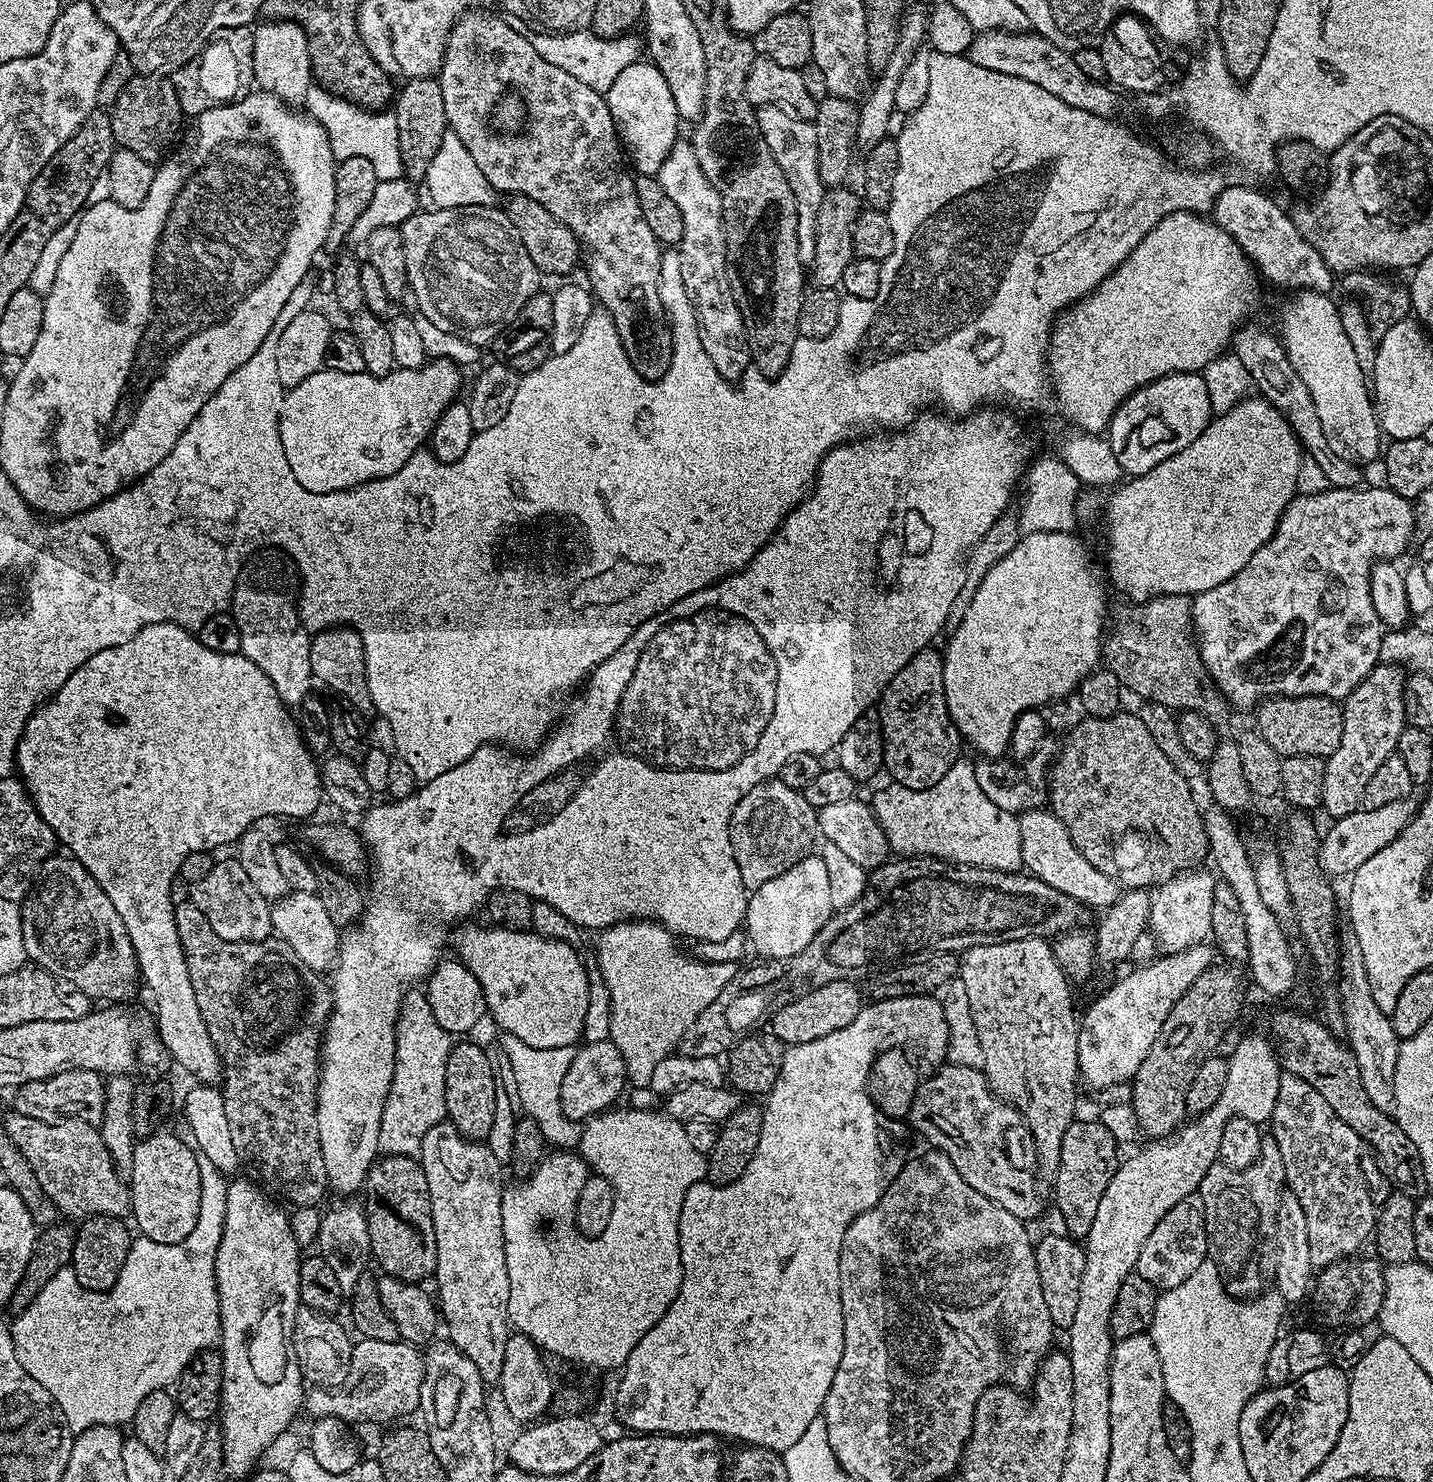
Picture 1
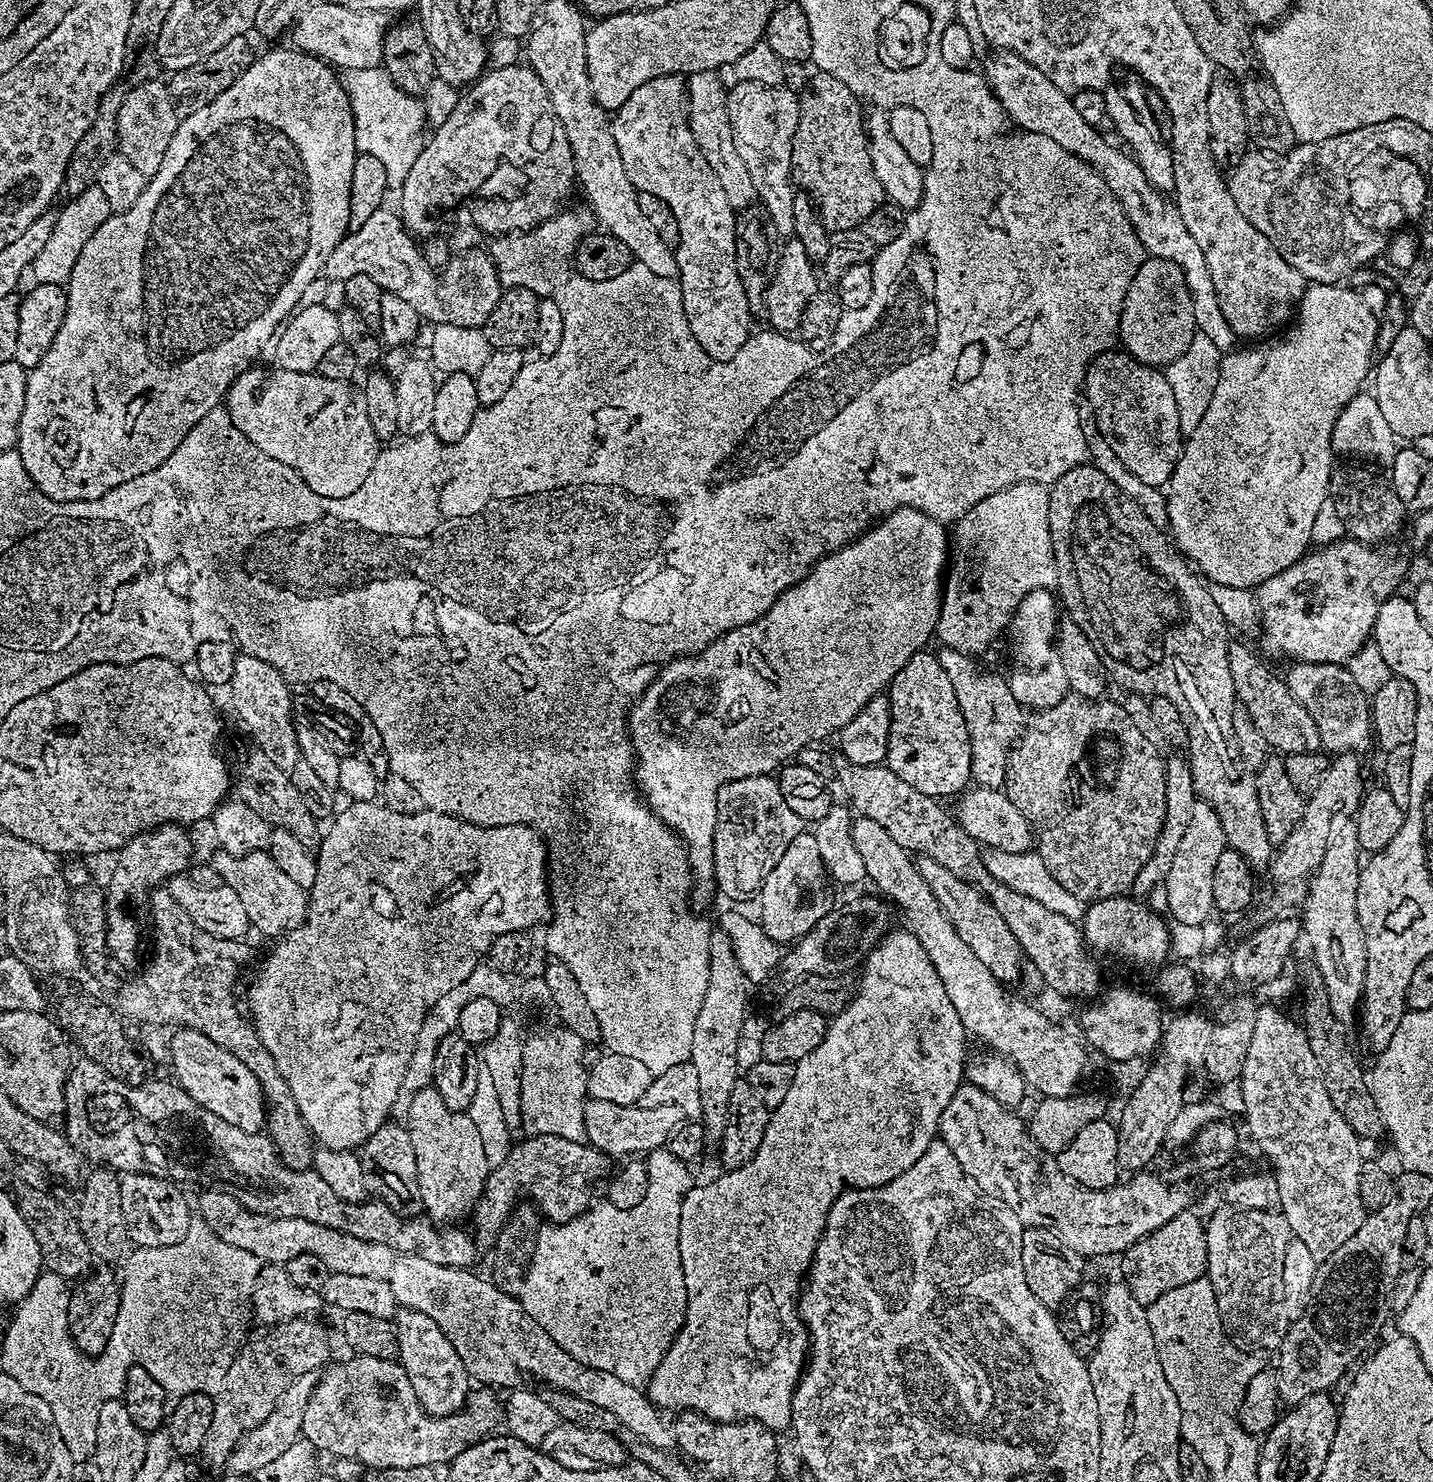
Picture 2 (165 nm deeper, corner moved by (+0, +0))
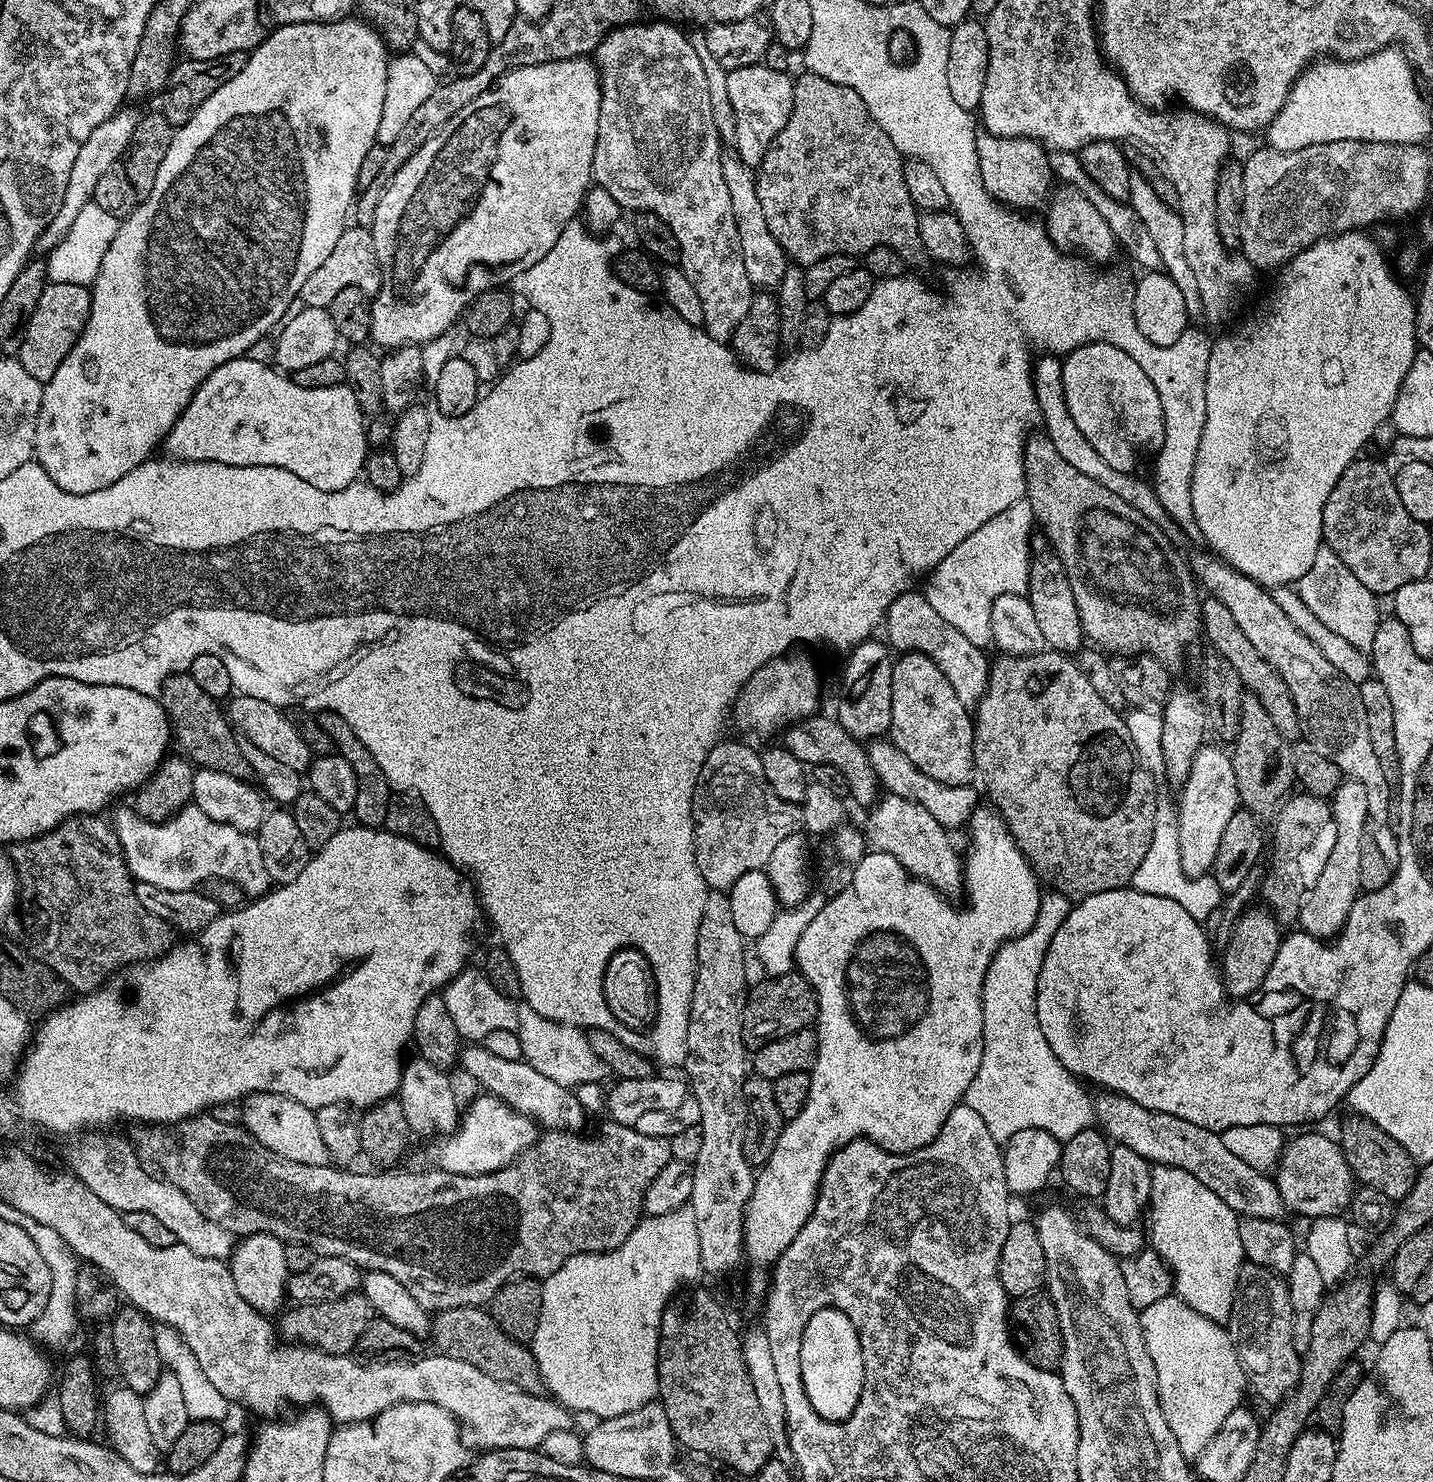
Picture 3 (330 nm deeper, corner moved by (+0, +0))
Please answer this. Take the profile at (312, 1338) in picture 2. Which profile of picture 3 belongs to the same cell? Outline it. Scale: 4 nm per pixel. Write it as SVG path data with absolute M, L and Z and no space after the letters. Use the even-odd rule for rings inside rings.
M360 1290L346 1294L342 1298L323 1300L317 1304L293 1303L288 1307L285 1307L278 1316L279 1335L285 1341L306 1344L317 1348L319 1352L335 1356L355 1353L358 1338L362 1338L362 1334L374 1319L370 1302Z

